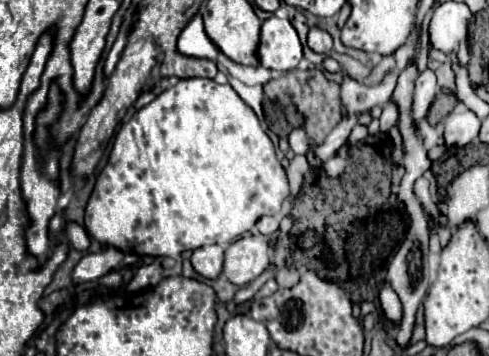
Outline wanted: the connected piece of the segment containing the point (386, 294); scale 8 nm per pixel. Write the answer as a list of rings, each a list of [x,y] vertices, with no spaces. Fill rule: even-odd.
[[[391,286],[381,288],[379,302],[381,302],[381,308],[383,308],[385,316],[397,324],[399,318],[401,318],[401,302],[399,302],[399,298],[397,298],[397,294]]]

